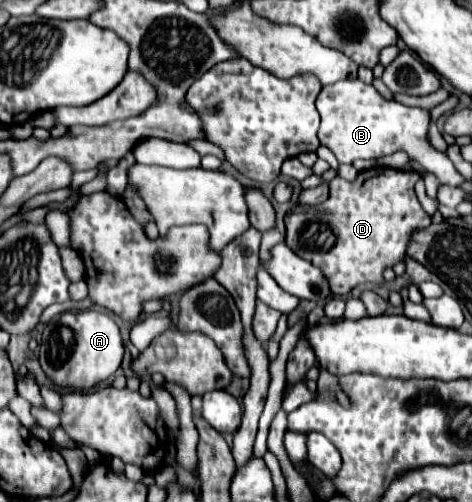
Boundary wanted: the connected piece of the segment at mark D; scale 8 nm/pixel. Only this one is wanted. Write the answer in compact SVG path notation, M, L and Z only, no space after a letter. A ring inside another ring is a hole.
M385 166L363 170L353 182L335 176L329 182L331 192L325 202L313 206L295 202L289 206L285 216L285 244L301 258L319 266L337 296L349 294L359 284L383 284L383 270L405 262L413 234L431 226L431 218L415 194L419 180L421 176L415 172ZM307 212L313 212L315 218L289 222L291 214Z

